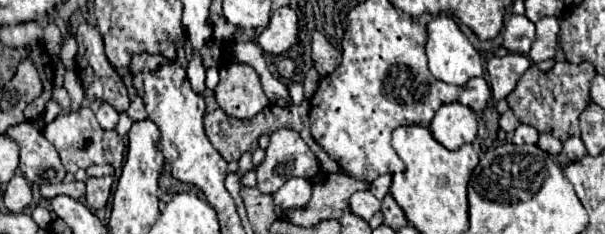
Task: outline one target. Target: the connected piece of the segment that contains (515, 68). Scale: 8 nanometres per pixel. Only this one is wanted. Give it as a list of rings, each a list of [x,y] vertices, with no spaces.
[[[506,54],[494,56],[488,60],[488,76],[494,100],[506,98],[514,88],[518,78],[528,70],[530,62],[524,54]]]

